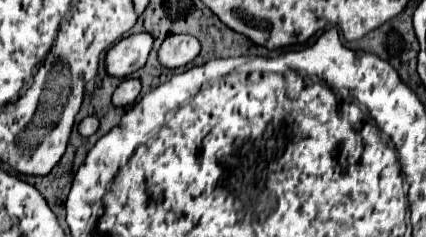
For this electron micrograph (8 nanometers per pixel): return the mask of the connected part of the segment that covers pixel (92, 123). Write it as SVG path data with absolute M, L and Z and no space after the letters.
M87 116L87 118L83 118L83 120L81 120L81 124L79 124L79 134L87 138L87 136L95 134L97 126L99 126L99 120L97 120L95 116Z

